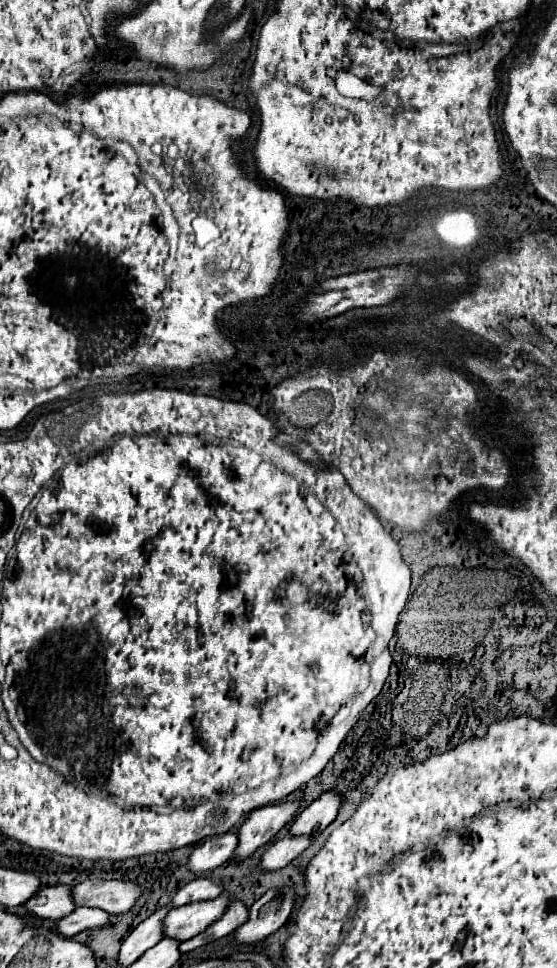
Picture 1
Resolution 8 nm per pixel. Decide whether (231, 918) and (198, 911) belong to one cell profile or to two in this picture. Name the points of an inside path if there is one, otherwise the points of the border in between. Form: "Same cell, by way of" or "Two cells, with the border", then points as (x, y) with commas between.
Two cells, with the border (180, 943), (186, 942), (189, 938), (194, 938), (203, 930), (206, 930), (223, 914), (227, 909), (228, 903), (232, 901)

